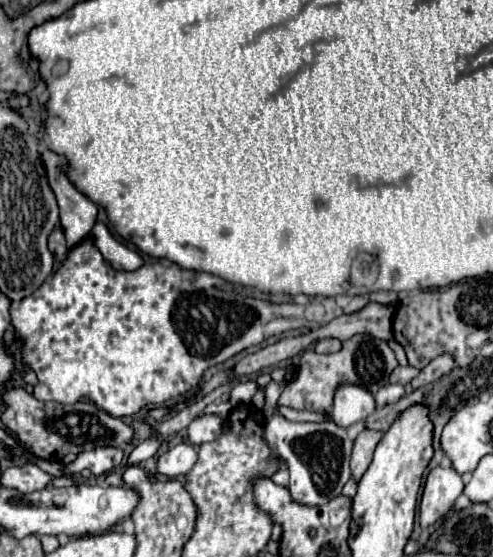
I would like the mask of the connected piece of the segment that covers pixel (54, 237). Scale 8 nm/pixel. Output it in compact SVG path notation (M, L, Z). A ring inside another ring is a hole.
M55 227L55 229L51 231L51 235L49 235L49 247L51 247L51 249L59 249L59 255L65 257L67 247L65 247L65 237L63 237L61 227Z

